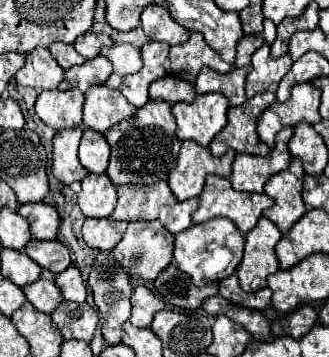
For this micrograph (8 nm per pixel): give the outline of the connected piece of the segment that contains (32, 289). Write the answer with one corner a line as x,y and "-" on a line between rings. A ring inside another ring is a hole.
42,270
38,282
34,284
28,284
22,288
28,302
38,310
38,312
44,312
44,314
52,314
54,308
64,300
60,288
56,286
54,282
54,274
48,272
48,270

